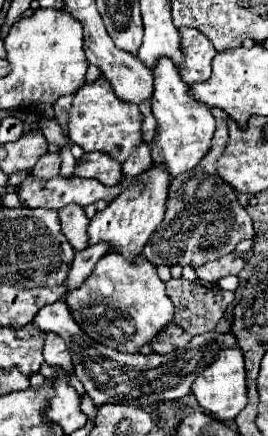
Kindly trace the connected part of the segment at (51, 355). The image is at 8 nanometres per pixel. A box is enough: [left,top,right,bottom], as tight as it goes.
[42,333,72,373]

